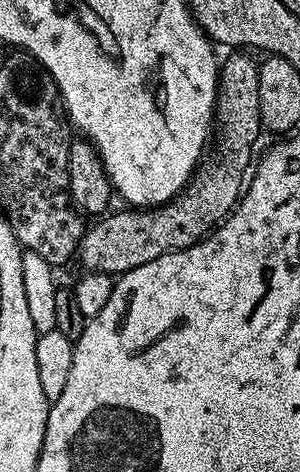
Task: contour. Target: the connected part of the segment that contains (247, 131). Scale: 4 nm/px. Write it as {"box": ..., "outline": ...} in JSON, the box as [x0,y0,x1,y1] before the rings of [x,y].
{"box":[76,49,262,277],"outline":[[[233,49],[224,56],[219,67],[219,78],[217,80],[217,103],[213,106],[213,127],[215,138],[211,143],[211,150],[205,158],[198,162],[194,172],[189,176],[188,183],[183,190],[170,199],[169,202],[161,204],[160,207],[152,209],[124,209],[114,210],[104,217],[98,218],[94,225],[86,226],[85,235],[81,239],[81,245],[77,249],[76,258],[81,259],[82,268],[85,271],[101,271],[105,275],[120,277],[126,271],[135,269],[139,265],[147,265],[147,261],[155,261],[172,251],[182,251],[191,245],[195,245],[200,239],[204,239],[225,216],[237,206],[242,194],[243,184],[247,179],[247,172],[251,167],[249,154],[253,151],[253,142],[257,134],[262,134],[261,114],[259,113],[259,63],[252,59],[250,52],[245,49]]]}

